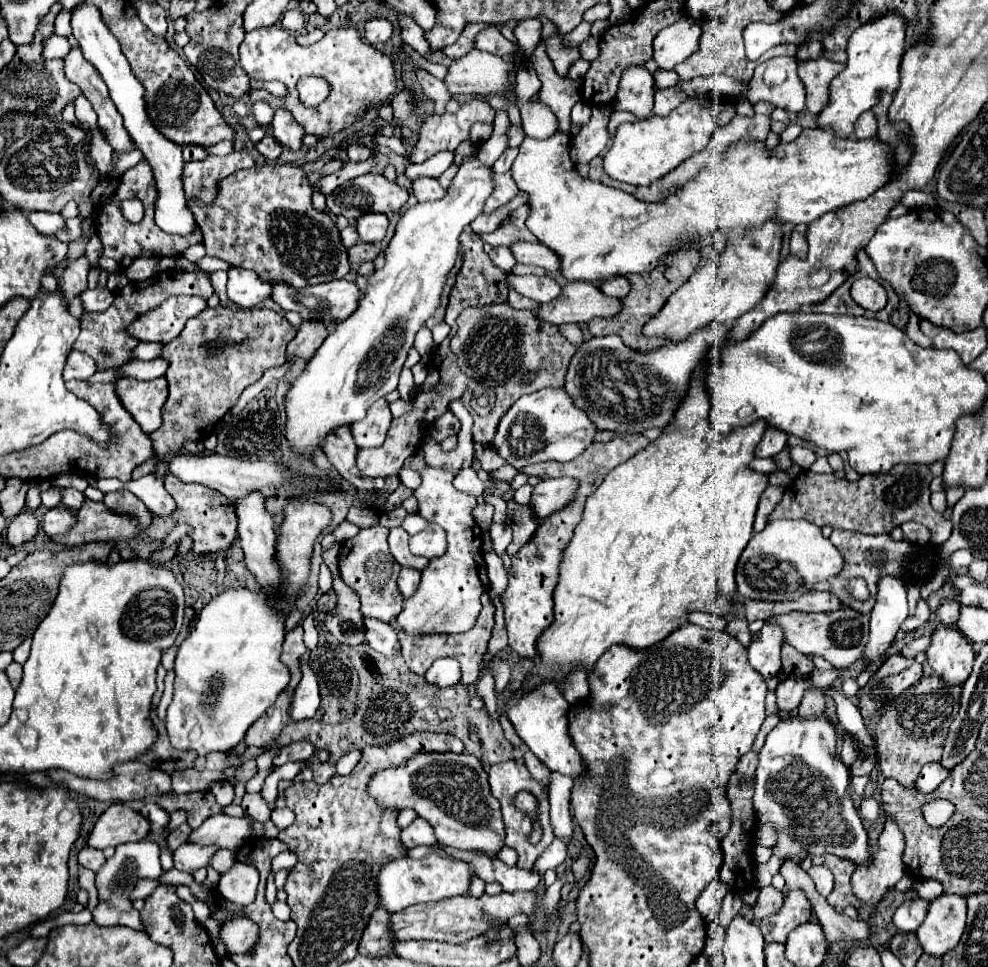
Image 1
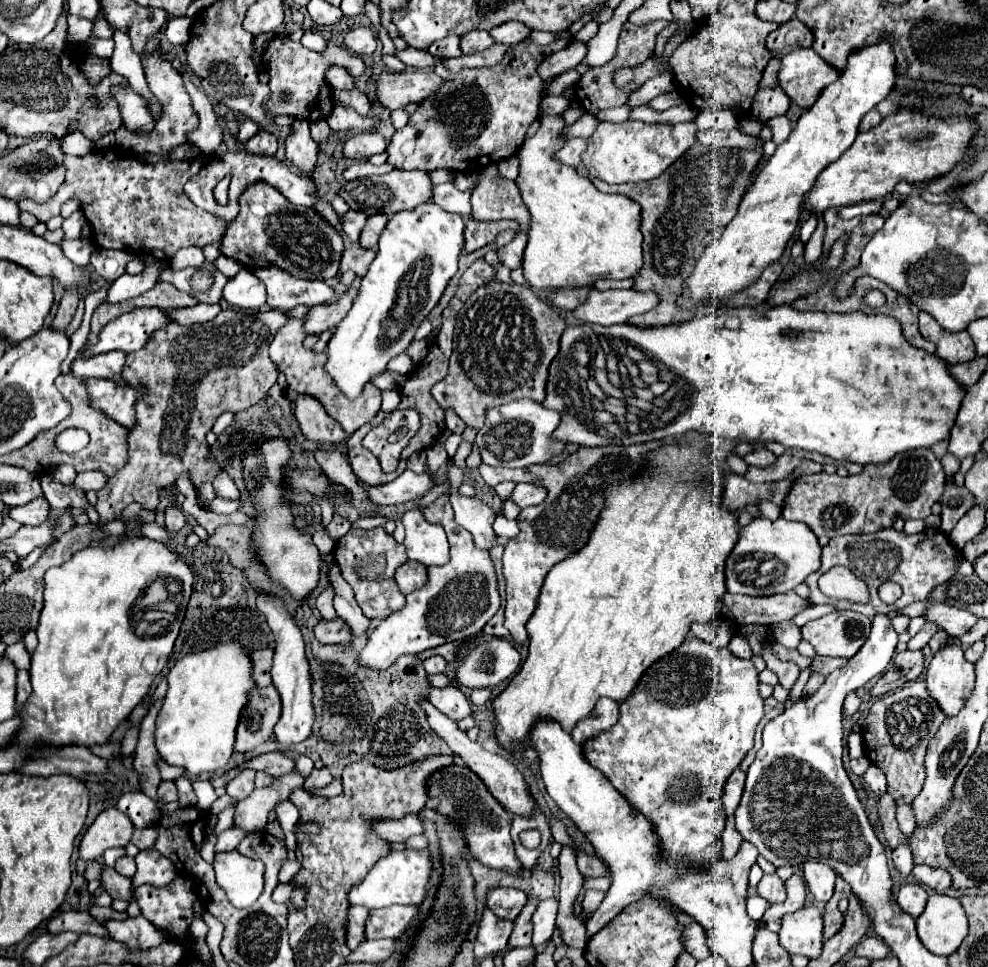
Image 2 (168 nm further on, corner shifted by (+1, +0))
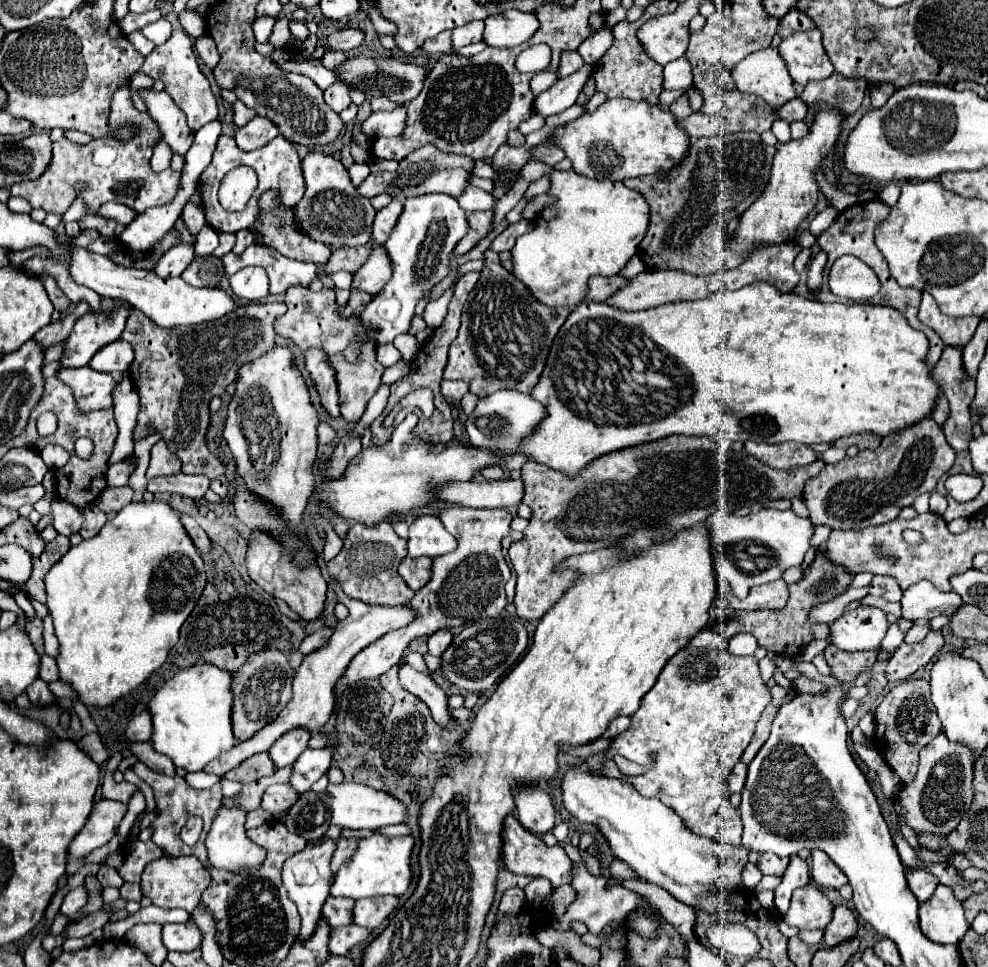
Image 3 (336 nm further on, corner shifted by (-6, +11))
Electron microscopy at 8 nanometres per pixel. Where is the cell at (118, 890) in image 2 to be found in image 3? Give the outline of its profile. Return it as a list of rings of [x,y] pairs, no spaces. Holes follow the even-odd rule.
[[[123,883],[123,887],[119,889],[119,893],[121,893],[121,899],[125,899],[125,901],[137,901],[137,903],[141,903],[141,899],[143,899],[141,889],[139,889],[137,883]]]

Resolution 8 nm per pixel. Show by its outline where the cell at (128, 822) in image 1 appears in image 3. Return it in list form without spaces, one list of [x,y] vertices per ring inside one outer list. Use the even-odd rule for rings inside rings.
[[[107,799],[97,801],[93,805],[93,811],[91,811],[87,823],[73,837],[73,841],[67,849],[69,857],[73,857],[73,859],[87,857],[95,849],[109,843],[109,839],[115,835],[119,823],[121,823],[121,819],[125,817],[125,813],[127,813],[127,805],[123,805],[119,801],[107,801]]]

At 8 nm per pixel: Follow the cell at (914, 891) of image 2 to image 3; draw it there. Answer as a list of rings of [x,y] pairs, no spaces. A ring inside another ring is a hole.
[[[915,869],[915,871],[907,871],[907,883],[913,895],[917,897],[917,901],[923,903],[933,895],[935,887],[939,885],[939,879],[925,869]]]

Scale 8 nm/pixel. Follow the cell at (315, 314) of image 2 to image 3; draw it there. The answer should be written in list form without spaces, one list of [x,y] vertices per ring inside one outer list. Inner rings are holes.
[[[373,245],[367,263],[353,277],[353,287],[375,295],[383,289],[383,285],[387,285],[389,279],[391,279],[391,259],[387,257],[387,251],[381,245],[377,247]]]

